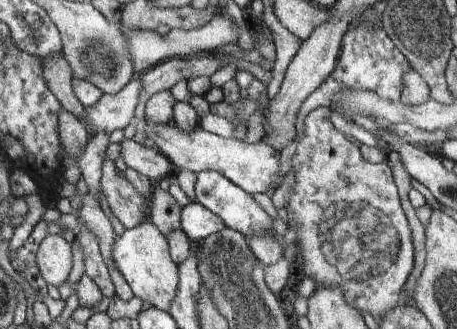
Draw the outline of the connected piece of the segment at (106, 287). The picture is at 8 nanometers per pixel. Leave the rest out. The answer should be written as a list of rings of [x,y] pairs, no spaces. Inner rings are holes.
[[[81,219],[80,224],[82,225],[82,230],[76,239],[81,244],[84,253],[85,273],[95,281],[105,295],[115,295],[116,289],[114,288],[109,268],[101,255],[97,238],[89,231],[89,228],[82,223]]]

